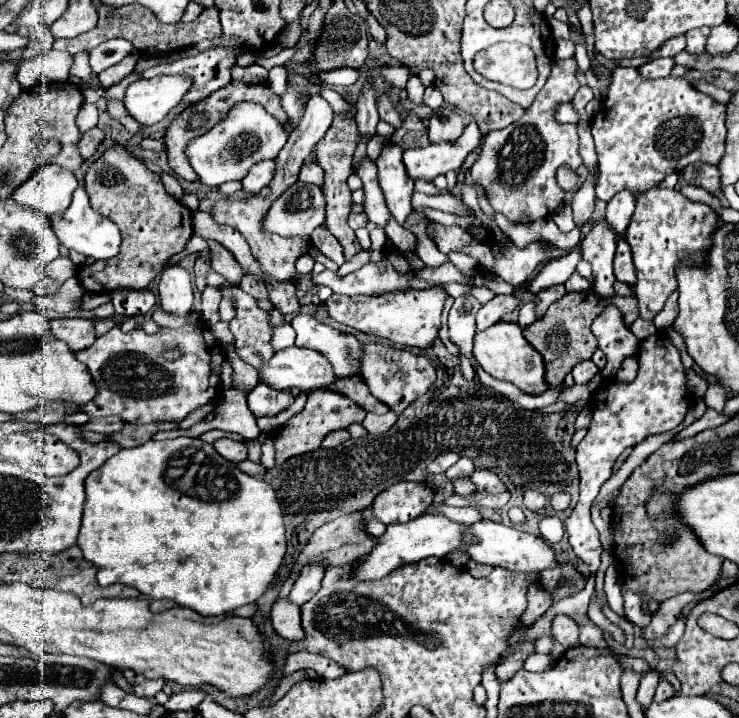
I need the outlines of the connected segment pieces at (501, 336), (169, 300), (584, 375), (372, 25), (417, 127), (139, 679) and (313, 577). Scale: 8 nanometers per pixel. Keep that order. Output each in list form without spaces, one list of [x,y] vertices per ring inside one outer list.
[[[499,320],[483,332],[477,332],[473,338],[473,354],[481,368],[497,380],[507,380],[517,388],[529,394],[541,394],[547,390],[545,382],[545,364],[541,354],[523,338],[523,332],[517,324]]]
[[[169,262],[159,280],[159,298],[161,306],[175,316],[185,316],[191,312],[193,304],[193,288],[191,276],[185,268]]]
[[[585,360],[585,362],[579,362],[575,368],[573,368],[573,378],[577,384],[589,384],[591,378],[597,374],[597,366],[591,362],[591,360]]]
[[[369,16],[367,24],[369,24],[369,32],[371,32],[371,36],[373,36],[377,42],[385,42],[385,40],[387,40],[387,32],[385,32],[383,26],[375,20],[375,16]]]
[[[407,114],[407,118],[403,120],[403,126],[399,130],[395,130],[391,140],[393,140],[393,144],[399,144],[403,150],[429,144],[427,128],[423,126],[423,122],[415,114]]]
[[[137,674],[131,680],[131,686],[133,686],[133,694],[143,696],[143,698],[153,698],[157,692],[161,692],[161,688],[165,686],[165,680],[161,680],[161,678],[149,680],[149,678],[143,678],[141,674]]]
[[[311,562],[311,564],[307,564],[307,568],[303,566],[301,574],[299,574],[299,578],[297,578],[297,582],[289,594],[291,602],[295,602],[297,606],[305,604],[321,588],[325,568],[327,568],[325,562]]]

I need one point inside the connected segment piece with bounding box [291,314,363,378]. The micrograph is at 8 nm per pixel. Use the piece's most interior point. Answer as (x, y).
(343, 350)

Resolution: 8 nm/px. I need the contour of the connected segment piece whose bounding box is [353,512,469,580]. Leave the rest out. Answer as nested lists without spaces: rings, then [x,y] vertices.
[[[421,514],[419,518],[407,522],[407,524],[391,524],[387,526],[385,534],[377,538],[377,546],[369,552],[367,560],[355,568],[355,578],[357,580],[381,580],[385,578],[391,570],[405,566],[405,564],[413,564],[419,562],[423,558],[435,556],[435,558],[445,558],[451,552],[461,552],[465,550],[465,542],[463,536],[469,530],[469,524],[461,524],[455,520],[449,520],[443,514]]]

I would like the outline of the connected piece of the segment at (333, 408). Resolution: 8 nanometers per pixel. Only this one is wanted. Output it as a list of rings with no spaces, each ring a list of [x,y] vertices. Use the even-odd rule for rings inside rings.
[[[313,390],[309,392],[307,404],[303,408],[303,412],[299,412],[297,416],[293,416],[287,424],[279,426],[275,430],[273,442],[275,442],[275,464],[281,466],[287,458],[299,456],[299,454],[309,454],[311,450],[319,450],[321,440],[331,432],[331,430],[339,430],[339,428],[347,428],[353,422],[363,422],[365,418],[365,410],[355,404],[351,398],[331,392],[331,390]]]

